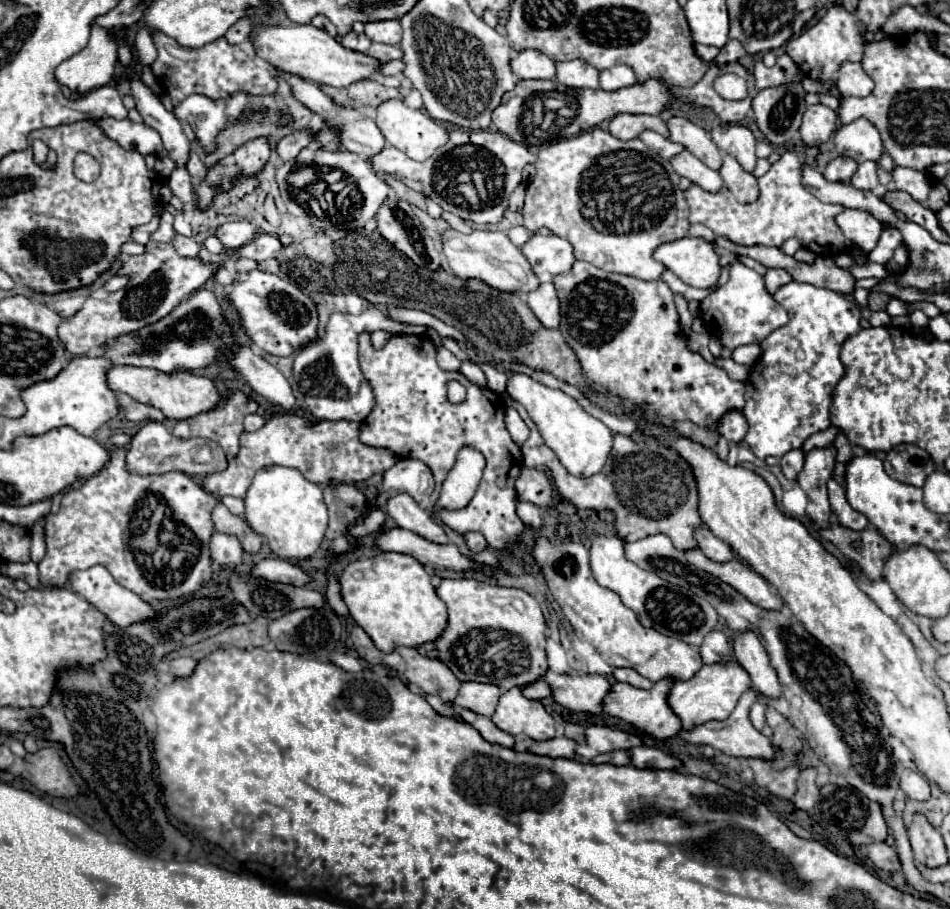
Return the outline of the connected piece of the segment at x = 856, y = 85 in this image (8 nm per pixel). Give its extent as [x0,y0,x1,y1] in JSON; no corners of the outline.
[837,61,873,97]

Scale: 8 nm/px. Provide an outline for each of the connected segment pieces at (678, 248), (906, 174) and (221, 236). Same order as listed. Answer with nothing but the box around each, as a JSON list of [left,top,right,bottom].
[[653,237,719,289],[893,167,931,203],[215,221,255,249]]

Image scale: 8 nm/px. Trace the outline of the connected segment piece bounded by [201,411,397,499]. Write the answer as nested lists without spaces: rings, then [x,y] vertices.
[[[273,413],[267,423],[249,433],[243,431],[239,437],[239,453],[237,453],[237,465],[227,467],[221,473],[211,473],[209,481],[201,481],[203,489],[215,497],[231,495],[231,497],[245,497],[253,475],[267,465],[283,465],[283,467],[295,467],[299,469],[307,481],[317,485],[327,483],[359,483],[375,473],[383,473],[389,467],[393,467],[397,457],[387,449],[375,449],[369,445],[363,445],[359,441],[359,423],[355,421],[317,421],[311,423],[307,417],[297,413]]]

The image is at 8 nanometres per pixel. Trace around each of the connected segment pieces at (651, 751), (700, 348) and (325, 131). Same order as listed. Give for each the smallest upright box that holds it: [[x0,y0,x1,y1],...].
[[629,745,681,769],[687,333,715,365],[315,127,339,151]]

